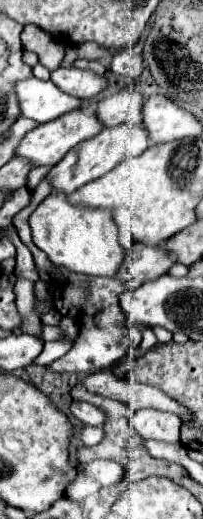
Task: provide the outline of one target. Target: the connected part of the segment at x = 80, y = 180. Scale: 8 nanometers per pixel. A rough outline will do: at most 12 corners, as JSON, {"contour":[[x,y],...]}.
{"contour":[[133,123],[75,145],[47,177],[65,193],[149,147]]}

